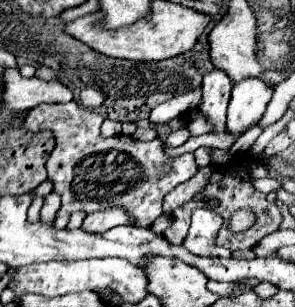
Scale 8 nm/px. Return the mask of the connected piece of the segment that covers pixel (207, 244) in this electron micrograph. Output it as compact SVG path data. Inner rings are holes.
M198 208L192 213L192 227L184 239L184 247L194 255L208 257L230 257L230 251L216 245L216 235L224 219L211 209Z

